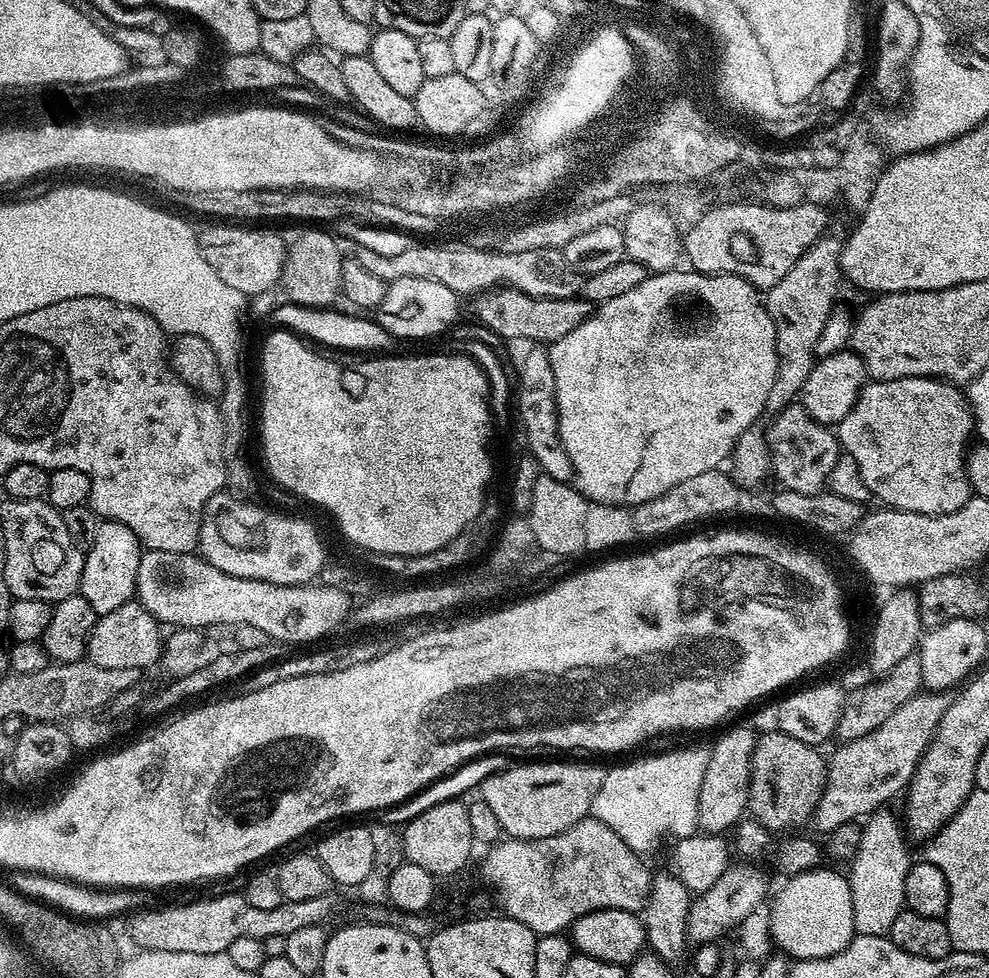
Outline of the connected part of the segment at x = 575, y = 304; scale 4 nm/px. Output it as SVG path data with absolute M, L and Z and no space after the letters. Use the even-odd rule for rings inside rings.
M499 287L479 293L472 304L472 312L493 332L504 340L532 340L536 346L551 346L558 338L566 338L594 310L592 301L583 298L542 298Z

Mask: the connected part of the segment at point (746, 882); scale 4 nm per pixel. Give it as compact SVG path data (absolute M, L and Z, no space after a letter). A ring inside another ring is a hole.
M736 862L727 868L710 886L710 890L699 893L688 911L688 939L693 945L719 941L720 935L739 926L755 907L763 905L768 892L765 869L752 862ZM761 868L761 869L760 869Z

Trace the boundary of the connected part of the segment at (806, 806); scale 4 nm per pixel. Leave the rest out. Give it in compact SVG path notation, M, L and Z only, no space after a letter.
M771 731L757 739L752 755L747 811L769 832L784 834L787 828L800 830L804 823L811 821L820 795L824 793L826 760L820 757L819 747L798 742L798 738L790 738L785 732Z

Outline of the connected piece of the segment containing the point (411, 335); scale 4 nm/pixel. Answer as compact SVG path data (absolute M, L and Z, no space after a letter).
M398 278L391 281L385 290L385 296L374 309L374 319L382 325L397 341L424 340L427 336L440 336L460 316L461 297L450 286L442 286L442 282L430 282L430 278Z

